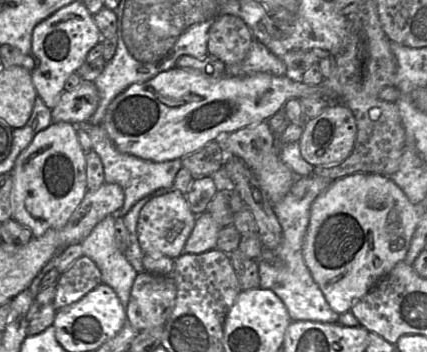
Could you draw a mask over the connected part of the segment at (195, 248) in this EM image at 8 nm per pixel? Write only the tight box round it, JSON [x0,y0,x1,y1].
[184,213,221,254]

